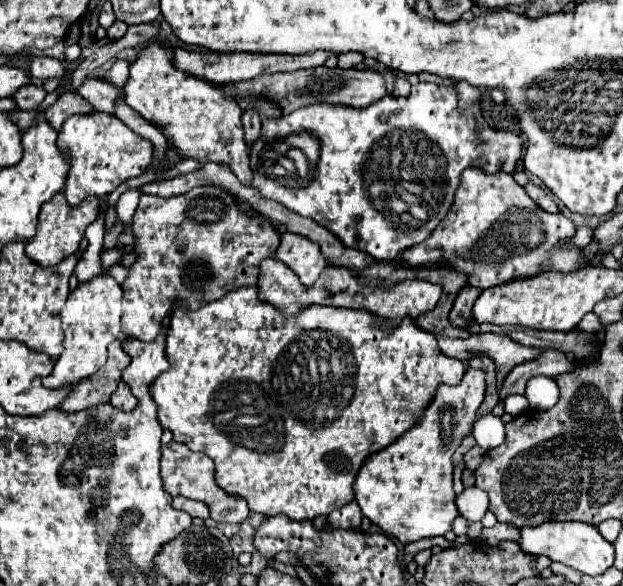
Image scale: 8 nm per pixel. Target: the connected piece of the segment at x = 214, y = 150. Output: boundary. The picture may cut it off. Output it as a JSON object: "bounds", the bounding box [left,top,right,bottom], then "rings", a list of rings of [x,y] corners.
{"bounds":[125,43,253,185],"rings":[[[153,43],[141,51],[137,61],[131,65],[131,75],[125,85],[125,103],[143,119],[153,123],[181,157],[195,159],[199,163],[197,169],[215,161],[227,165],[243,185],[251,185],[253,173],[249,167],[237,101],[223,97],[217,83],[201,81],[175,69],[169,45]]]}

